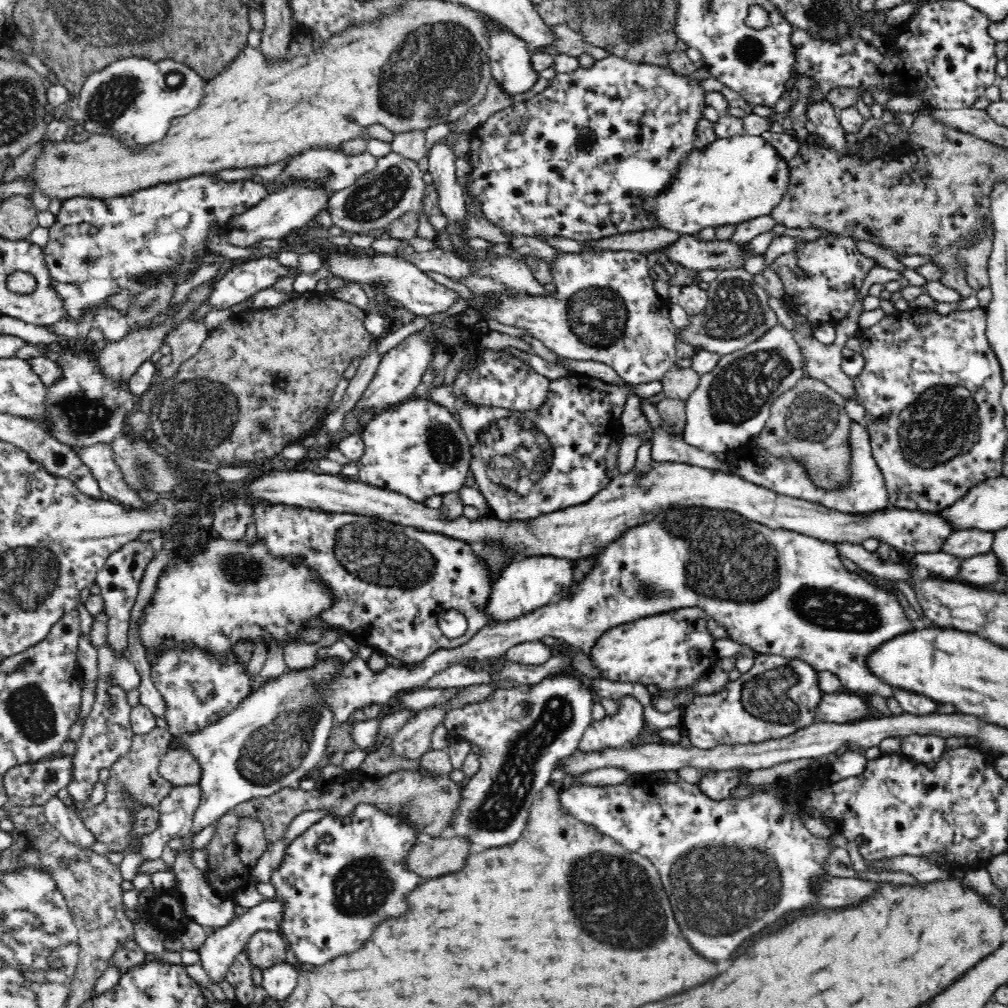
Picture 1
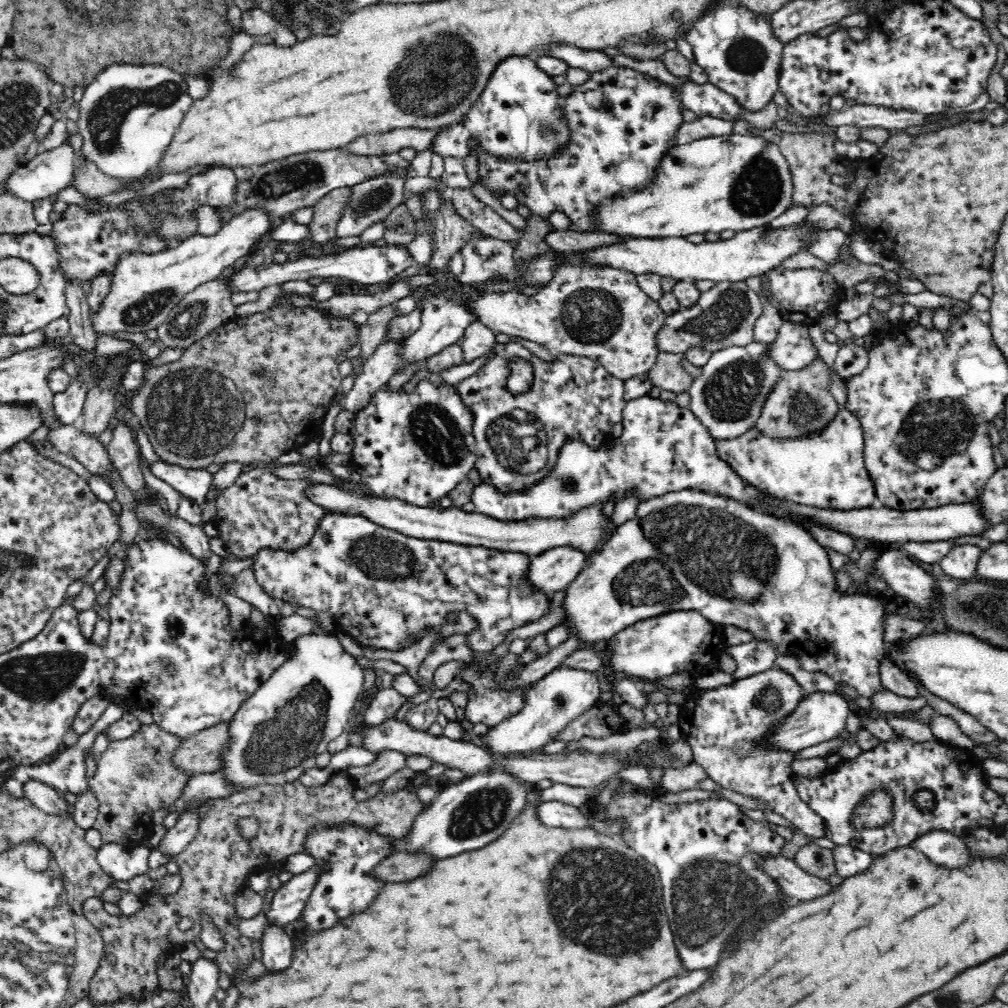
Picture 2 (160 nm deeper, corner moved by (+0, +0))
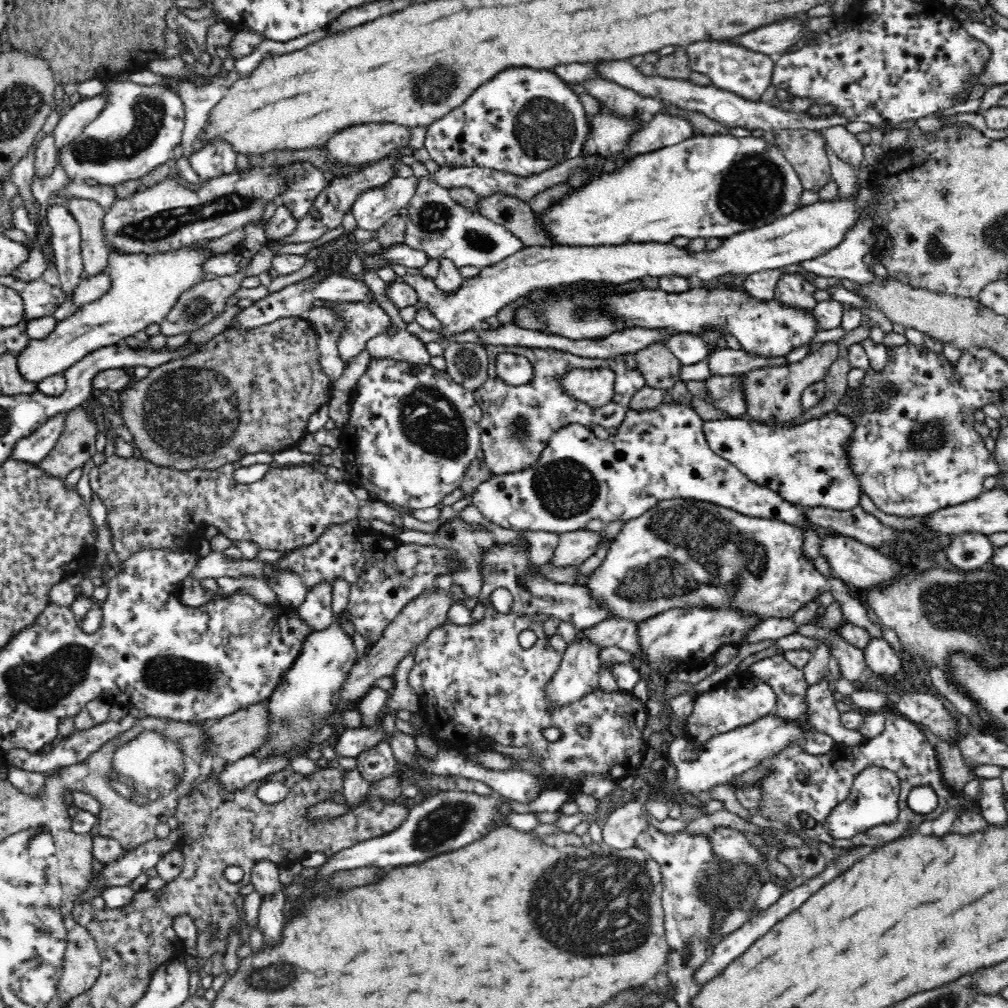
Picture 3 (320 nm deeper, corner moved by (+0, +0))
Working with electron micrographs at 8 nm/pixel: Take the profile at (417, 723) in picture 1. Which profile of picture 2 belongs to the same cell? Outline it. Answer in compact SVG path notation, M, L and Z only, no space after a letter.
M382 749L375 753L374 760L366 766L346 766L344 773L353 778L355 788L363 789L392 776L406 768L408 755L394 749Z

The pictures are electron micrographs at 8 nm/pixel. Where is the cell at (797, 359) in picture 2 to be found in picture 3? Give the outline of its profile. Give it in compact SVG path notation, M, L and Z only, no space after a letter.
M721 340L713 351L709 350L707 358L710 373L748 372L758 368L788 365L788 354L764 356L742 348L735 350L725 346Z

